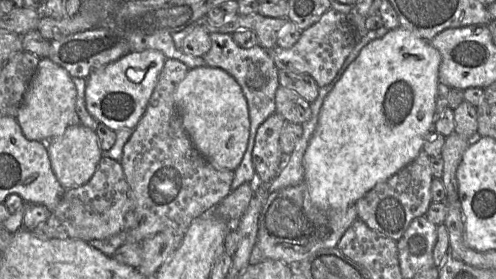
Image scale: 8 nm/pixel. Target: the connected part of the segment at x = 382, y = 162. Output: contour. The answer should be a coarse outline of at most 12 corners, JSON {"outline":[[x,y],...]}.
{"outline":[[399,26],[326,95],[303,156],[355,204],[434,130],[441,54]]}

